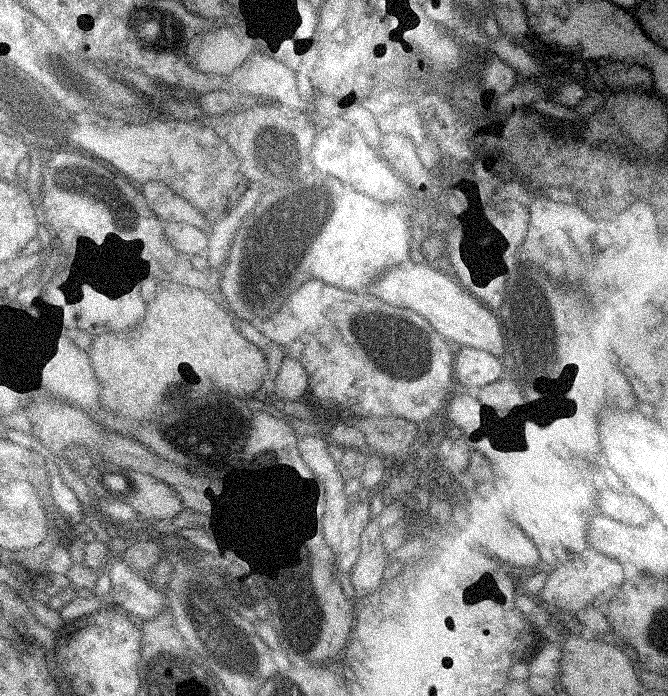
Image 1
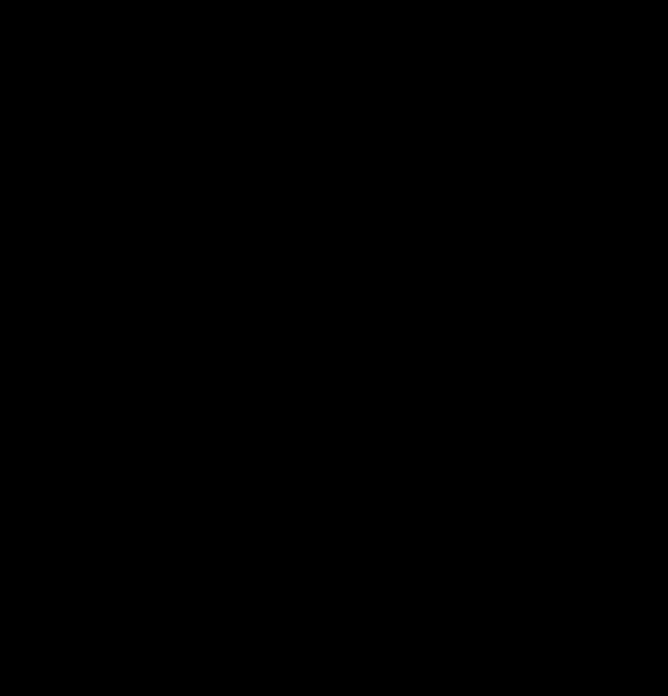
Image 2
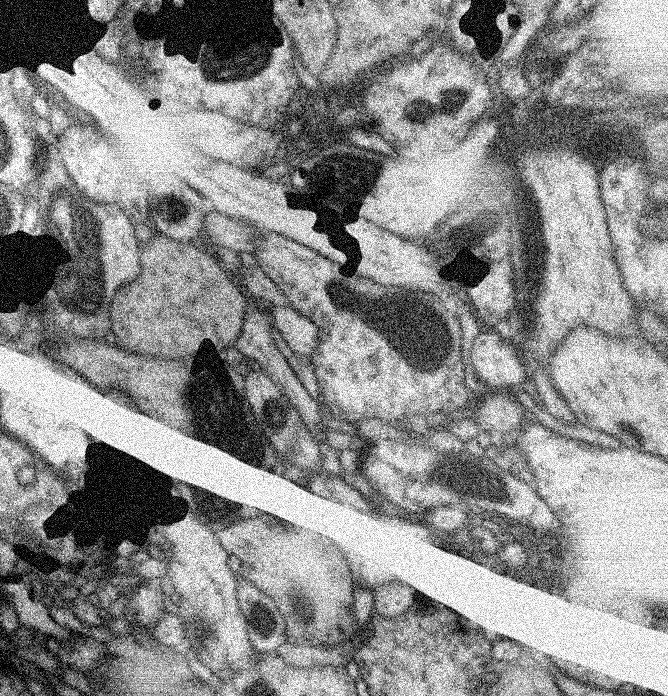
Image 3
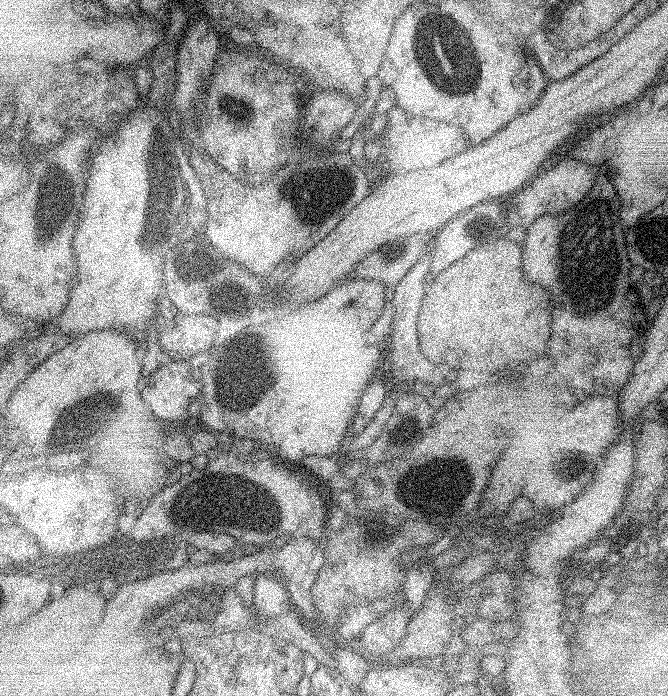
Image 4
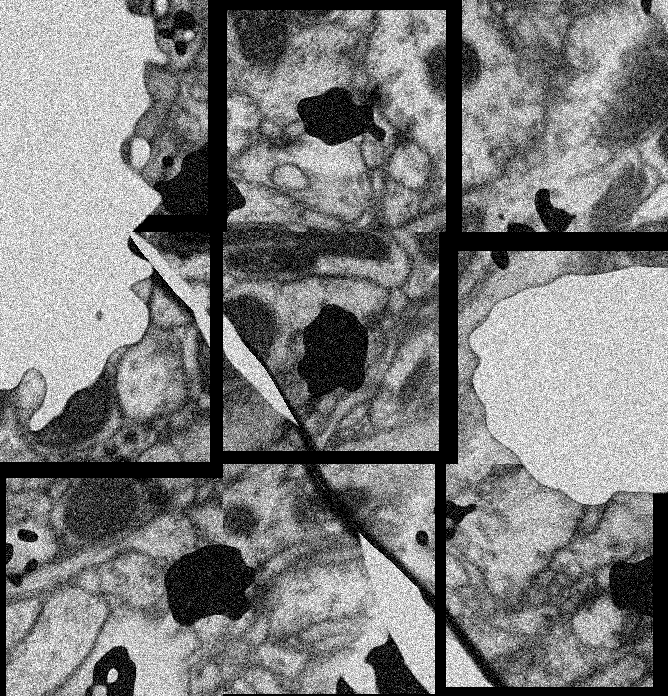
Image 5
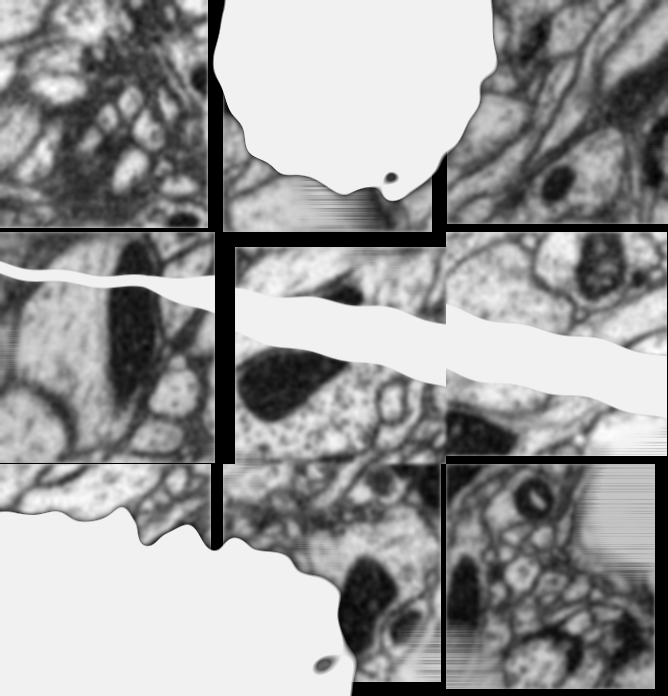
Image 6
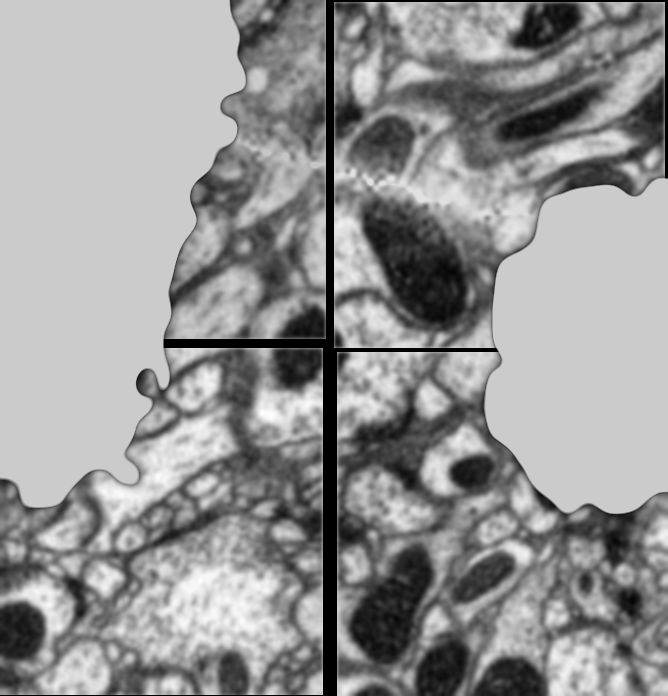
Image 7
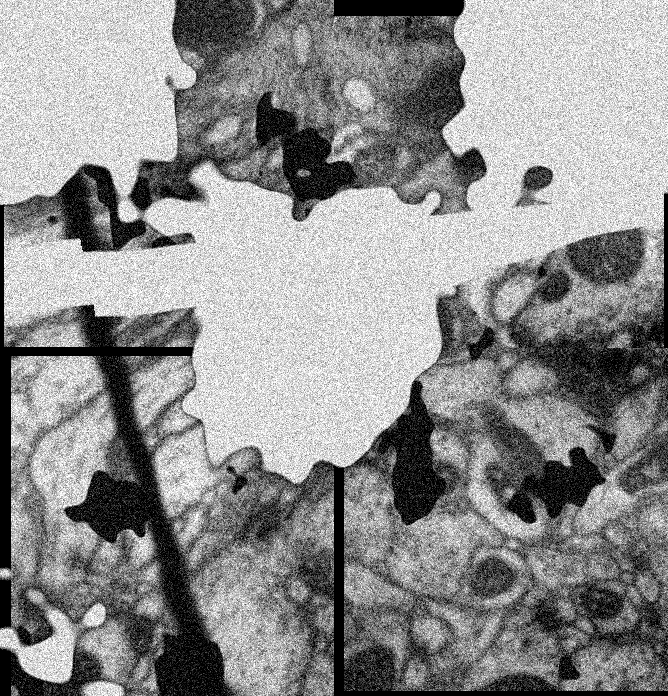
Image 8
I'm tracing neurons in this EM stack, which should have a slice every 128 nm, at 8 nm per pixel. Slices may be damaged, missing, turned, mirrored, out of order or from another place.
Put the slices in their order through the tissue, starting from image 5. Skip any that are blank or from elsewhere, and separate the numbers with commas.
5, 4, 3, 6, 1, 7, 8

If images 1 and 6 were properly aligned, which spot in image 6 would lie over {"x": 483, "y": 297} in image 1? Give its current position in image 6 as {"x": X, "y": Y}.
{"x": 177, "y": 314}

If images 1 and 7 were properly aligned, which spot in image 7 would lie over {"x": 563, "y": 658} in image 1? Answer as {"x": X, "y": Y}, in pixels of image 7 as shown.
{"x": 106, "y": 641}

